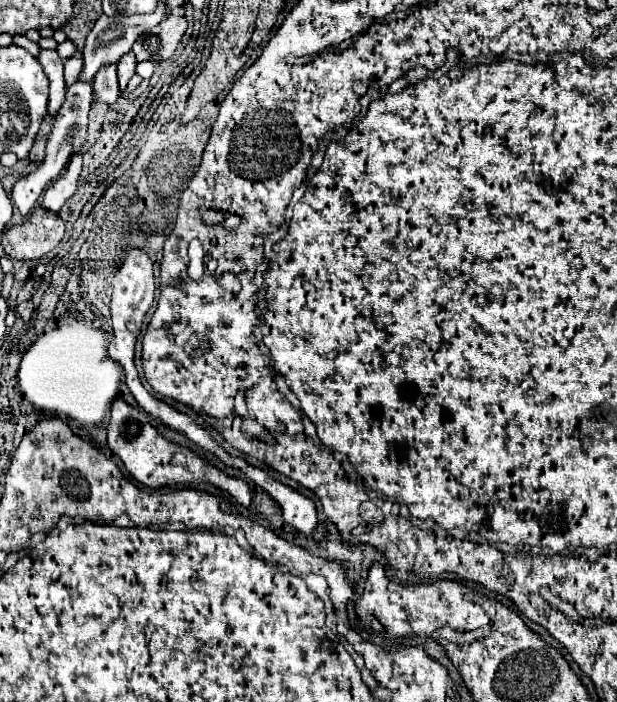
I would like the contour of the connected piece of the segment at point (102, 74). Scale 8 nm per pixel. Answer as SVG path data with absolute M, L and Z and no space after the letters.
M108 64L102 70L98 70L98 74L92 80L92 94L98 102L102 104L114 104L120 96L120 88L118 88L118 78L116 78L116 66Z

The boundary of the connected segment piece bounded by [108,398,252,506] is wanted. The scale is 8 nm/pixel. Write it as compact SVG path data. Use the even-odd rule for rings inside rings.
M118 398L118 400L112 402L112 412L110 414L112 416L110 416L110 424L108 424L108 448L116 456L120 456L120 460L124 462L130 476L134 480L138 480L140 484L160 488L160 486L182 484L182 482L188 482L188 484L190 482L196 482L196 484L206 482L206 484L214 484L214 486L230 492L238 500L238 504L250 506L252 490L250 490L246 480L232 478L232 476L224 474L220 468L212 466L210 462L206 462L196 452L192 452L186 446L180 446L180 444L164 438L160 434L160 430L150 424L144 410L134 408L134 406L130 406L130 404L126 404L124 400ZM176 456L182 456L184 462L176 462Z

